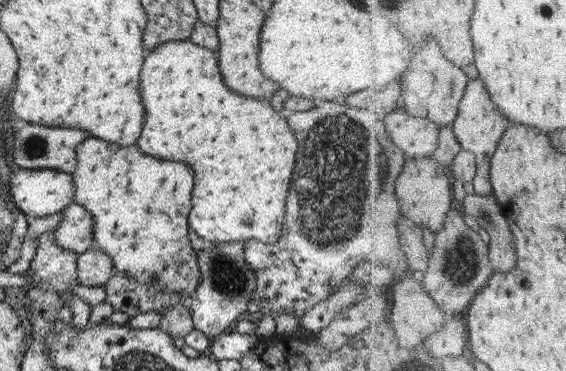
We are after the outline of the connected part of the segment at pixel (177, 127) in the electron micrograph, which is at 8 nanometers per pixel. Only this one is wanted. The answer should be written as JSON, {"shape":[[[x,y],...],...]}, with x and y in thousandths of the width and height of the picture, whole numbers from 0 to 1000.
{"shape":[[[334,108],[293,111],[256,143],[246,199],[246,245],[256,315],[239,383],[244,404],[261,420],[318,431],[339,447],[343,501],[330,612],[364,660],[438,647],[479,660],[491,650],[523,407],[505,307],[495,313],[484,302],[470,267],[410,253],[390,208],[380,146]]]}

